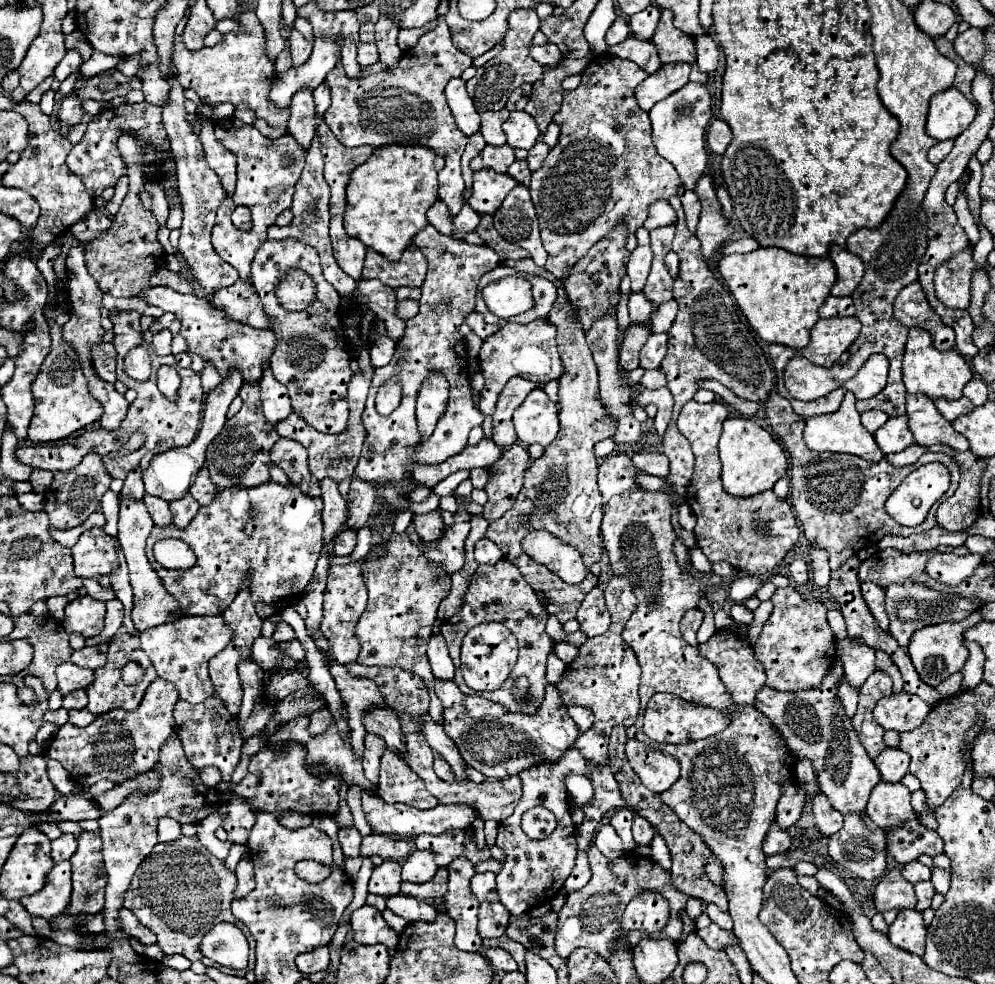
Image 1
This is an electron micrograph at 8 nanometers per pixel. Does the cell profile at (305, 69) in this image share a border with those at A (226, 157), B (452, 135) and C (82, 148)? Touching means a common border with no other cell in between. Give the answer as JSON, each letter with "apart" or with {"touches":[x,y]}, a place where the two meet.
{"A":"apart","B":{"touches":[330,70]},"C":"apart"}

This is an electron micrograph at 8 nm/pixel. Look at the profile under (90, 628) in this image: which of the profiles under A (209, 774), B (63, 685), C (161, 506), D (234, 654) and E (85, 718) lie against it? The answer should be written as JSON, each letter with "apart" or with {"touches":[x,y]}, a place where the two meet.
{"A":"apart","B":"apart","C":"apart","D":"apart","E":"apart"}

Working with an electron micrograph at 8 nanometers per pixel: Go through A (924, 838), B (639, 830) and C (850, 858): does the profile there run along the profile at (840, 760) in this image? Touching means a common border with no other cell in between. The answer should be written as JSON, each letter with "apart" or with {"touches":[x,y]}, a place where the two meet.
{"A":{"touches":[869,795]},"B":"apart","C":{"touches":[854,813]}}

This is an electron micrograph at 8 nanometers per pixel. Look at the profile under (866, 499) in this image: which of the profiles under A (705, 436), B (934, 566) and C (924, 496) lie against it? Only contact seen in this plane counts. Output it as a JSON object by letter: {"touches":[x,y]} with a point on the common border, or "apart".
{"A":{"touches":[795,515]},"B":"apart","C":{"touches":[893,491]}}

